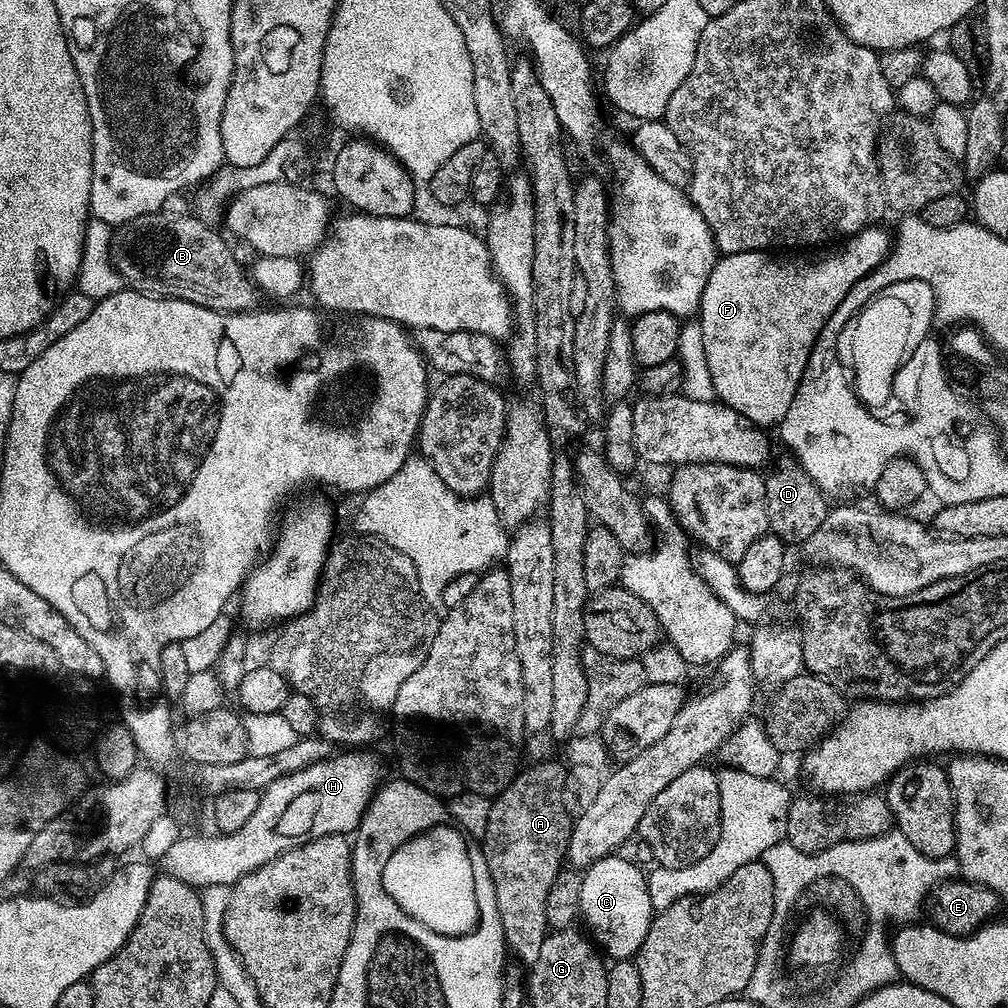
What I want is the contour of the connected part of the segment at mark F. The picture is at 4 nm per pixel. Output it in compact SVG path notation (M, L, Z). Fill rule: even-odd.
M884 226L855 232L836 246L841 248L825 256L792 254L789 260L779 260L776 257L779 255L761 250L729 252L717 259L706 282L706 290L702 290L698 319L702 326L702 339L706 342L706 363L710 366L710 376L714 378L719 403L742 414L754 425L780 425L794 400L812 347L816 345L818 334L826 326L830 314L852 288L869 279L879 269L880 263L888 259L894 240L888 237L886 229L880 227Z

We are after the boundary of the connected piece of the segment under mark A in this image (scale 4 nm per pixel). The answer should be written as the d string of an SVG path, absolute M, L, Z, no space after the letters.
M552 760L532 764L525 772L524 769L517 771L512 781L492 800L490 822L486 822L486 834L482 838L486 866L490 866L490 878L494 878L494 898L498 898L498 918L502 918L504 942L511 955L513 952L524 966L535 962L544 937L550 932L546 922L546 894L550 894L550 886L554 886L554 878L562 871L568 855L568 839L574 820L566 806L562 806L562 782L566 782L565 765Z

